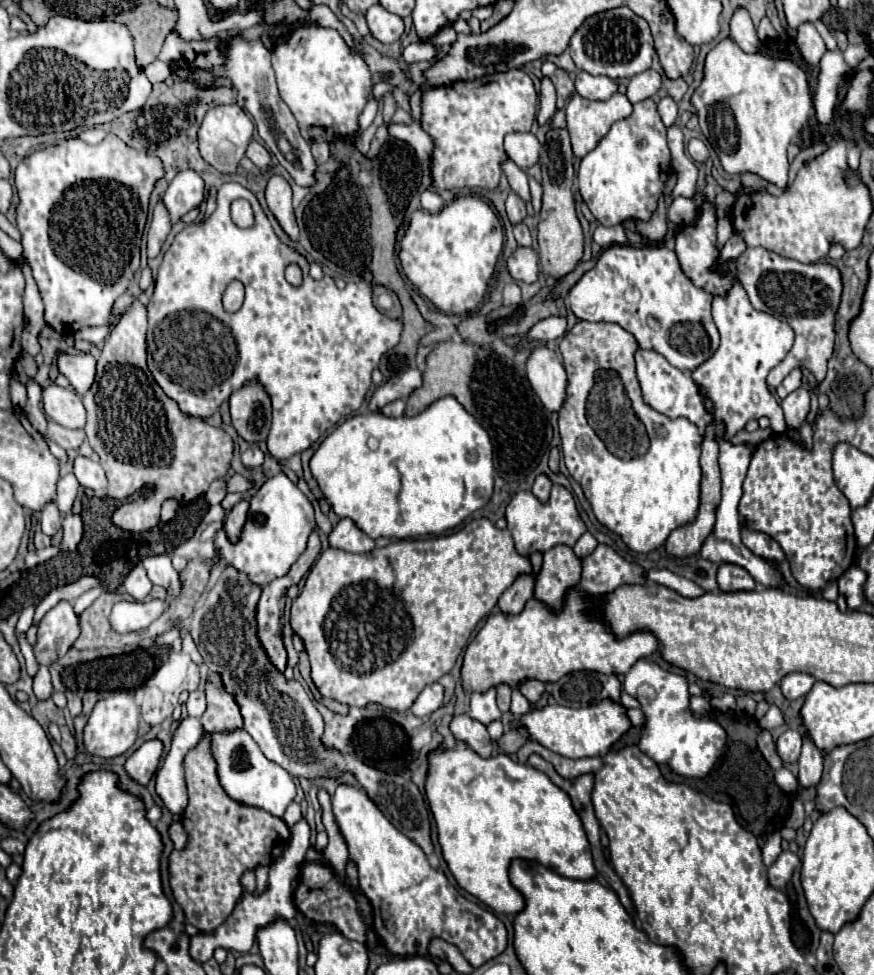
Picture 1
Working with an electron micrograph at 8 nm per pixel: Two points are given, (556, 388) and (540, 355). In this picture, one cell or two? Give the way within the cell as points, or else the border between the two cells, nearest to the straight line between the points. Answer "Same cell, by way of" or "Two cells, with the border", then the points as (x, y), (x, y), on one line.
Same cell, by way of (549, 373)

